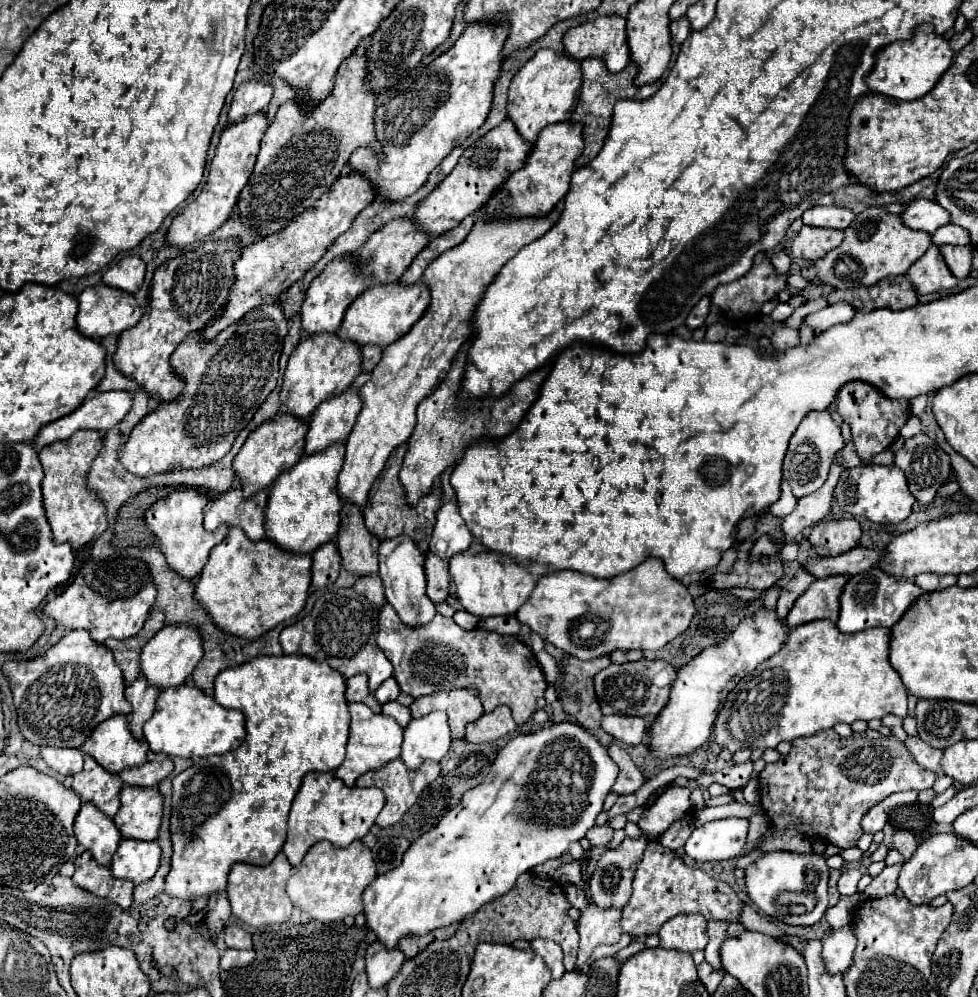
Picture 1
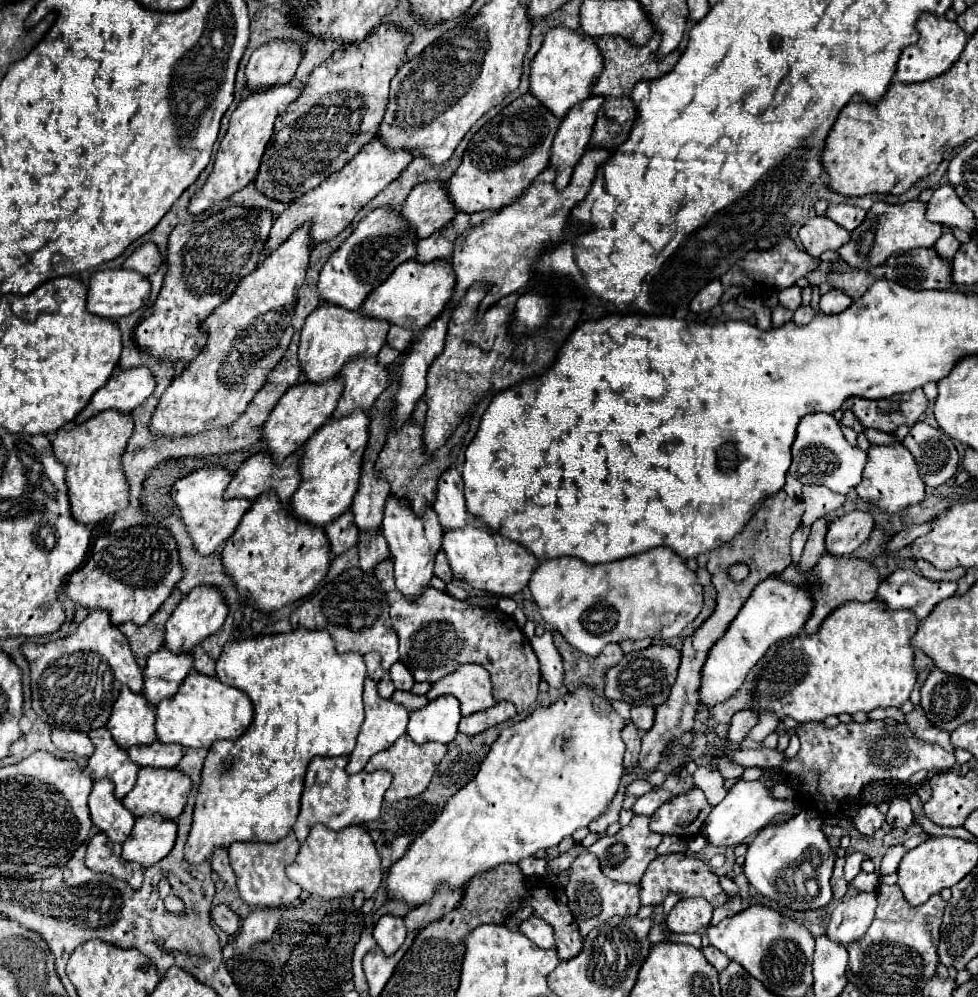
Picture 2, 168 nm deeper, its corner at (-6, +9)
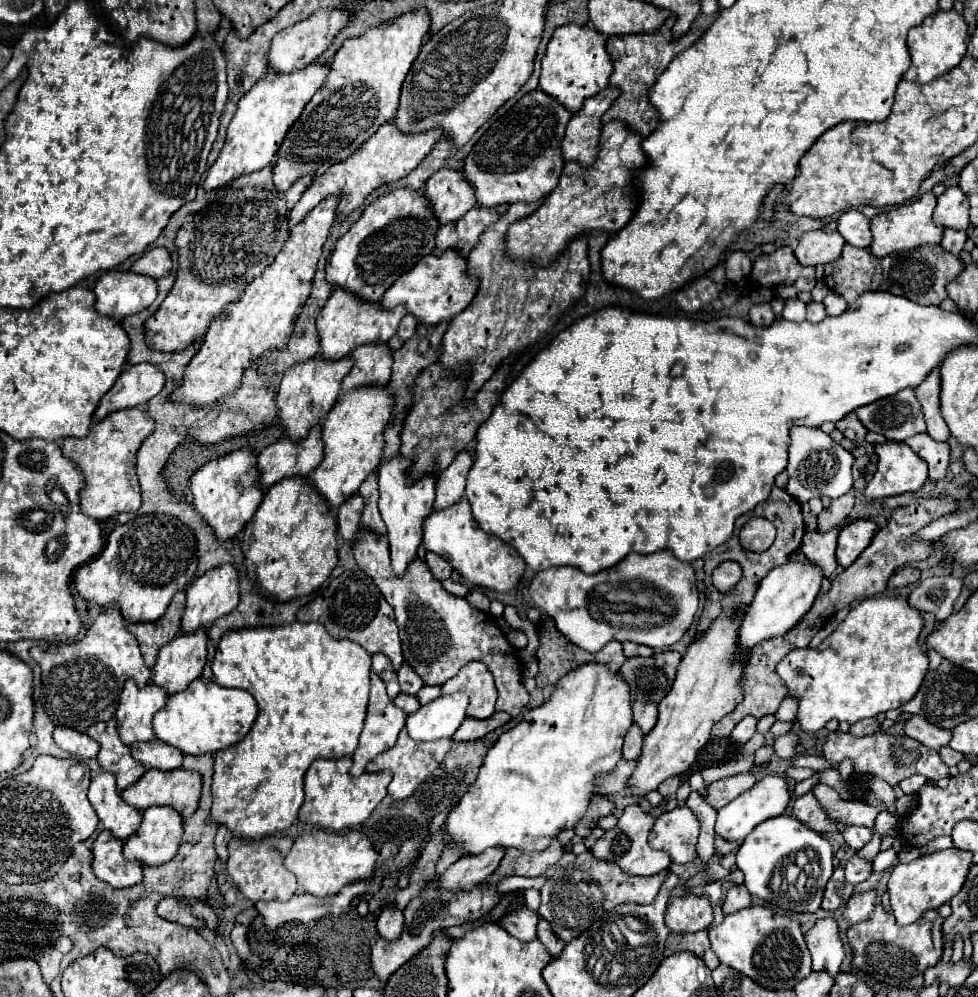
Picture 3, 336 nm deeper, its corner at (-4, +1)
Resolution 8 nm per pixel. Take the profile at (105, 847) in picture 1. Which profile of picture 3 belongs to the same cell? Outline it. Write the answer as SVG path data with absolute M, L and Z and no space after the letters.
M101 771L91 779L89 801L95 807L101 825L123 841L131 837L131 833L135 833L141 825L143 813L123 801L113 773Z

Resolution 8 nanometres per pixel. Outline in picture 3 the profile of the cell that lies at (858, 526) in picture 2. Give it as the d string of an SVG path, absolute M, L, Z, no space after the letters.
M857 519L857 521L849 523L839 533L837 563L841 567L849 567L869 547L875 531L877 531L877 523L871 519Z

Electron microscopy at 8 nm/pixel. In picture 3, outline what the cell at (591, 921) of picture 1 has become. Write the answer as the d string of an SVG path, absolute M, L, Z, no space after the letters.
M587 849L585 853L577 855L577 859L571 865L557 869L555 875L547 879L547 883L539 889L541 903L539 903L537 915L549 923L551 931L563 943L569 943L591 925L591 921L597 915L597 909L613 909L615 905L625 903L625 901L633 901L639 905L651 903L657 897L659 887L663 885L667 875L669 875L669 869L663 869L661 873L651 875L651 877L639 877L639 875L635 877L635 875L625 873L613 861L597 859Z

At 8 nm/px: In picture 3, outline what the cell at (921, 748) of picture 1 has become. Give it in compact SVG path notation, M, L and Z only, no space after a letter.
M915 715L907 721L905 733L907 733L907 737L913 737L915 741L923 743L929 749L939 749L951 741L949 729L941 729L937 725L931 725L923 717L915 717Z

